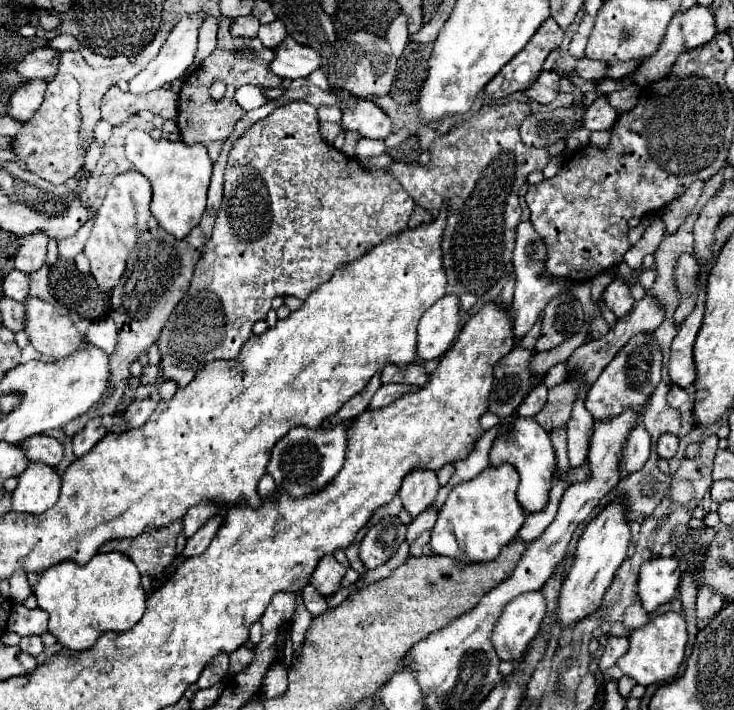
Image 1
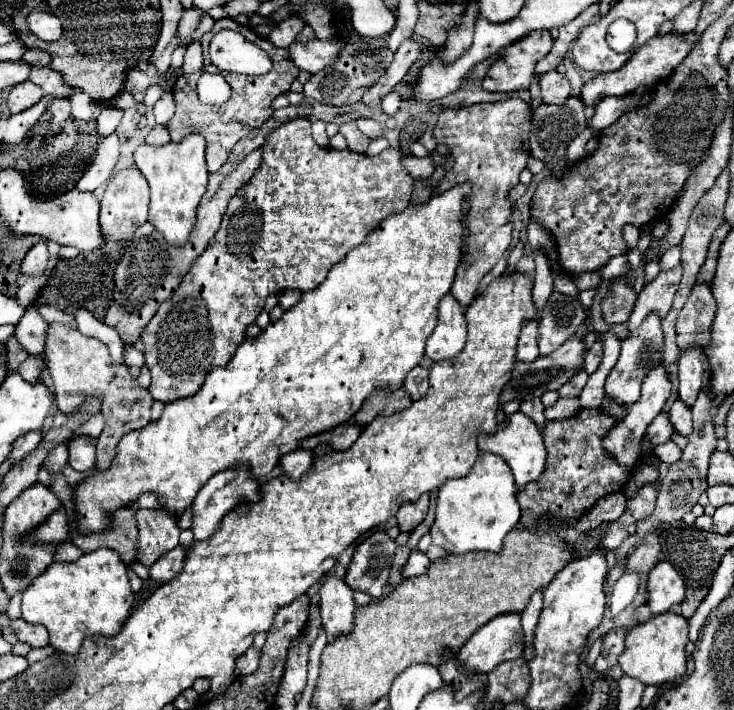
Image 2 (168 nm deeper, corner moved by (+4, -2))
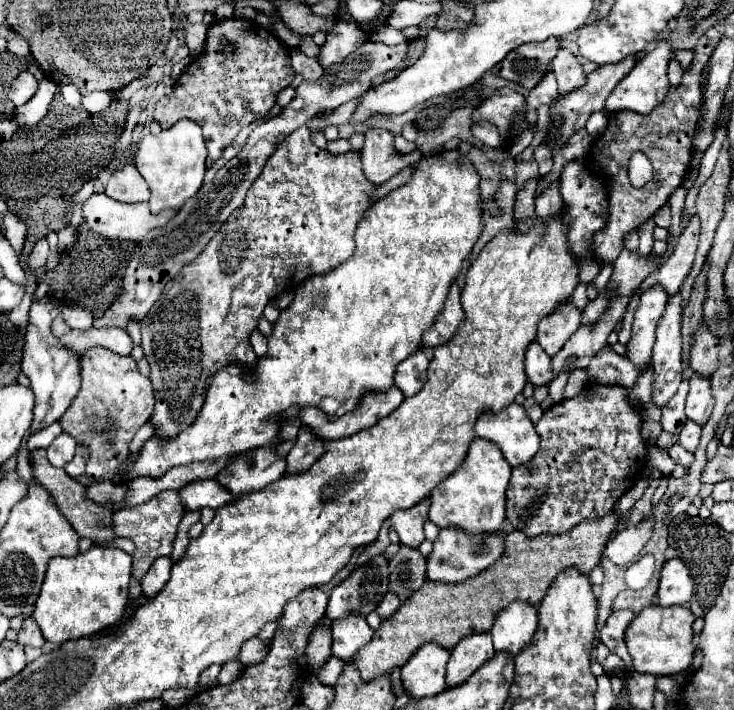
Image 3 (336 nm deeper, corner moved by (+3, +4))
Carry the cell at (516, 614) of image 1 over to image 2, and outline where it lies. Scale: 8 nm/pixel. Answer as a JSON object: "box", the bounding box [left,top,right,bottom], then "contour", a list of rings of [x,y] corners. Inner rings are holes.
{"box":[459,613,523,673],"contour":[[[509,613],[509,615],[497,615],[487,625],[475,631],[471,639],[461,647],[459,651],[459,663],[461,667],[467,667],[471,671],[479,673],[491,673],[493,667],[497,667],[503,661],[519,659],[523,655],[523,629],[521,629],[521,613]]]}

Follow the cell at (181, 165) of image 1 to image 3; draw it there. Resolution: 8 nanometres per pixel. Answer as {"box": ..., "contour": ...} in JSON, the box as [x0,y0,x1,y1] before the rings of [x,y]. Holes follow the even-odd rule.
{"box":[136,121,206,213],"contour":[[[178,121],[172,129],[158,135],[146,135],[138,143],[136,167],[150,185],[150,209],[158,213],[162,209],[180,209],[202,185],[206,171],[206,145],[202,139],[202,129],[194,121]]]}

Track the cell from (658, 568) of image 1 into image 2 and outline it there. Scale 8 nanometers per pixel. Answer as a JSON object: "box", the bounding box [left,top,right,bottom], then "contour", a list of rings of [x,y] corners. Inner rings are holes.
{"box":[647,561,685,615],"contour":[[[661,561],[657,563],[647,577],[647,605],[653,615],[669,611],[673,605],[681,603],[685,597],[685,583],[677,569]]]}

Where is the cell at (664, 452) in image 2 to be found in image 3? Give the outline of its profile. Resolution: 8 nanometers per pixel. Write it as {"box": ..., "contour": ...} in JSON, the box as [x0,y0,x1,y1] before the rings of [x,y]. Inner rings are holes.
{"box":[668,443,694,467],"contour":[[[678,443],[668,449],[668,455],[676,461],[676,465],[682,465],[682,467],[690,467],[692,461],[694,461],[694,455],[688,453],[688,451],[686,451],[682,445],[678,445]]]}

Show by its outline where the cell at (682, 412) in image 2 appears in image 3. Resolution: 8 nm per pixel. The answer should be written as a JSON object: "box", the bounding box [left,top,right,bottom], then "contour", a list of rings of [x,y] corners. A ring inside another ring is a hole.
{"box":[678,421,702,453],"contour":[[[686,421],[684,423],[684,429],[680,431],[678,439],[680,439],[680,445],[684,449],[688,449],[690,453],[694,453],[698,449],[698,443],[700,443],[700,433],[702,433],[702,427],[692,423],[692,421]]]}

